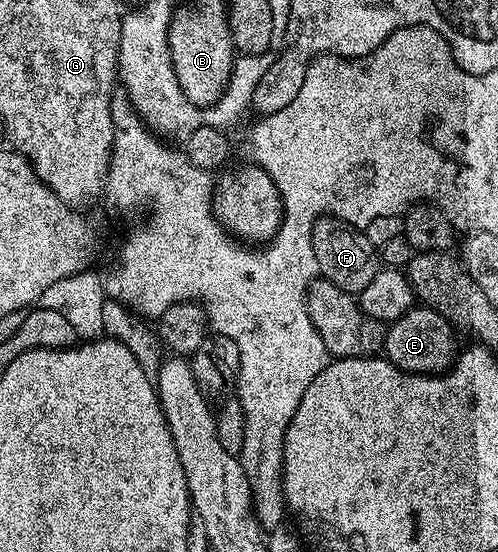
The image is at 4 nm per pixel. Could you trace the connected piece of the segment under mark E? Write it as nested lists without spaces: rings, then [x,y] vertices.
[[[416,305],[386,328],[382,350],[397,369],[411,375],[441,375],[451,370],[457,359],[456,328],[432,307]]]

